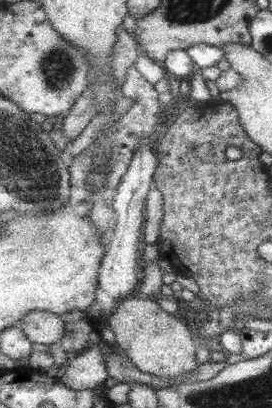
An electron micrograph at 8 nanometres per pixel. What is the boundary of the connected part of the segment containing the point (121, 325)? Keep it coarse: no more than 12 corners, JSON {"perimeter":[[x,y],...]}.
{"perimeter":[[133,294],[109,317],[115,347],[143,372],[197,370],[199,339]]}

